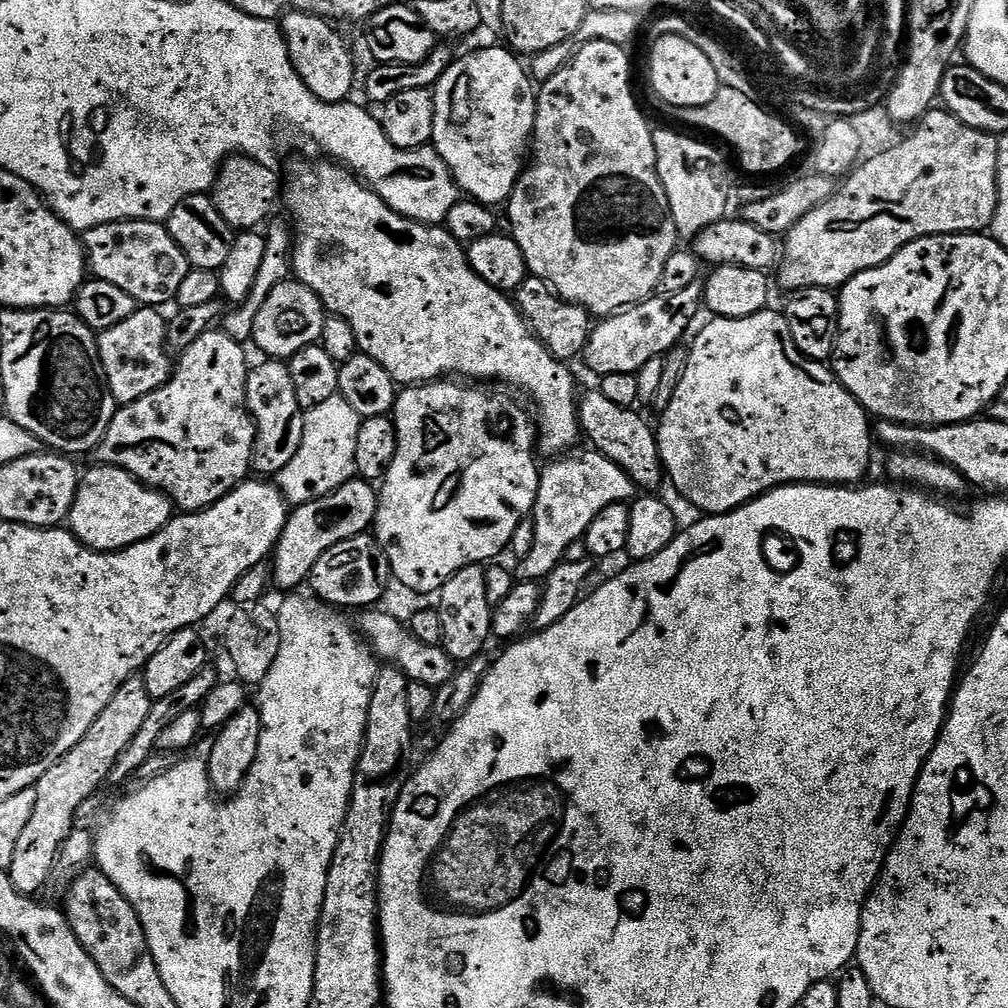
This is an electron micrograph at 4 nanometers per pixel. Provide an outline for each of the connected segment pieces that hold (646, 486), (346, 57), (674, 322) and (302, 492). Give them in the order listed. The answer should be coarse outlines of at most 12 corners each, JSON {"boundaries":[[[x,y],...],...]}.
{"boundaries":[[[592,390],[581,433],[637,489],[665,483],[653,425]],[[285,12],[290,62],[306,90],[347,101],[352,52],[322,16]],[[699,283],[603,317],[582,360],[637,373],[683,341]],[[338,394],[307,409],[274,483],[289,505],[356,476],[361,416]]]}

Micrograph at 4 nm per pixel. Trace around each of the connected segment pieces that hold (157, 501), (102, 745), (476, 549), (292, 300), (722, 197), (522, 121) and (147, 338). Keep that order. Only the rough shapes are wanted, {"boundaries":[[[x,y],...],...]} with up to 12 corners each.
{"boundaries":[[[109,464],[83,473],[66,521],[94,552],[148,540],[163,492]],[[118,686],[94,726],[34,785],[7,868],[14,890],[49,887],[80,807],[134,742],[152,695]],[[492,386],[397,395],[374,535],[439,593],[529,519],[533,417]],[[301,280],[270,290],[251,343],[287,362],[317,343],[324,303]],[[657,127],[658,178],[681,237],[725,219],[728,164]],[[507,47],[453,59],[431,147],[465,197],[503,205],[536,121]],[[137,307],[99,333],[117,405],[172,377],[163,311]]]}

